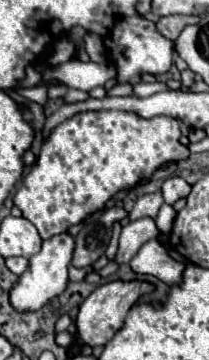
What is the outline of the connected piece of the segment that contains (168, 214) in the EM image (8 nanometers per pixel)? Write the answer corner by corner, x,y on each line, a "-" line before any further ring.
164,203
164,205
160,207
158,217
156,217
156,227
158,227
158,231
166,235
166,233
172,229
172,221
174,221
174,217
176,217
174,207
170,207
168,203

